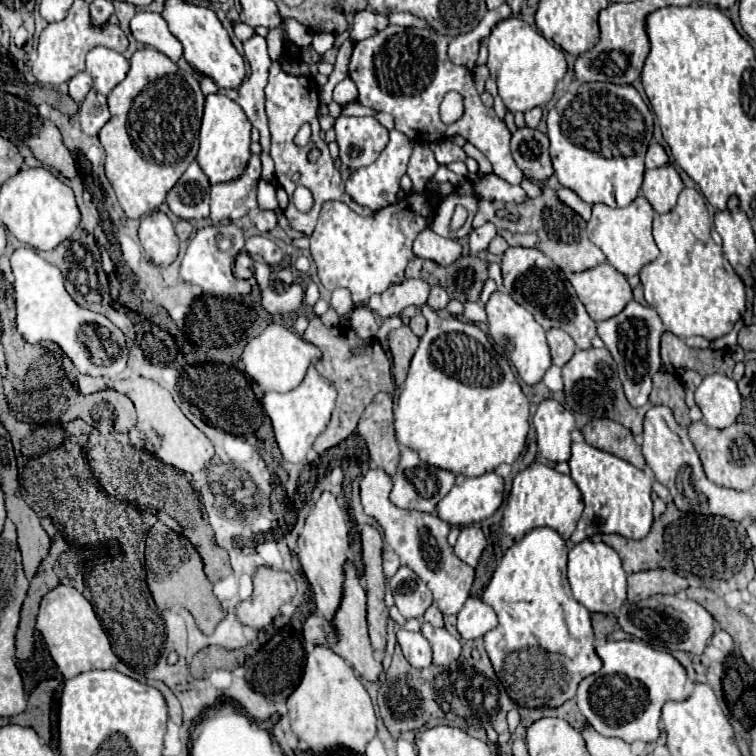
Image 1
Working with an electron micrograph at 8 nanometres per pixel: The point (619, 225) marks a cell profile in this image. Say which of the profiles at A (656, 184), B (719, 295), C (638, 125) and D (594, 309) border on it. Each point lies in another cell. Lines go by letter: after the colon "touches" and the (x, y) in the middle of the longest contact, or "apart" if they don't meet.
A: touches (649, 202)
B: touches (655, 244)
C: touches (616, 207)
D: touches (616, 269)

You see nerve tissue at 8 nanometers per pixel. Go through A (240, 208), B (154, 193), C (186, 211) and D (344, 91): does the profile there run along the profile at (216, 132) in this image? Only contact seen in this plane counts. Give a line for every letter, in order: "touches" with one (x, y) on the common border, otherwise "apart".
A: touches (237, 177)
B: touches (199, 127)
C: touches (203, 172)
D: apart

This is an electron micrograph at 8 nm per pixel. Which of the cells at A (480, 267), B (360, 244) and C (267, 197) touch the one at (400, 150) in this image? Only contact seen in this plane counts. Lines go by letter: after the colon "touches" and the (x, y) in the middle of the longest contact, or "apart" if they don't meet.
A: apart
B: touches (386, 206)
C: apart

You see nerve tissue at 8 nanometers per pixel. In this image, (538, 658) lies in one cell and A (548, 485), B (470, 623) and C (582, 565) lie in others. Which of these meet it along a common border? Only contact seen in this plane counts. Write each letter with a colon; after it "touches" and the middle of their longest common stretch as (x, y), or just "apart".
A: touches (549, 528)
B: touches (495, 615)
C: touches (570, 586)

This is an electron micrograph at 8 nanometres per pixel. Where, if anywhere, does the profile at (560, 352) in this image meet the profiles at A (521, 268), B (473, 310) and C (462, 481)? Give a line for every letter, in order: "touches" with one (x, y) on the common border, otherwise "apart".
A: touches (567, 334)
B: apart
C: apart

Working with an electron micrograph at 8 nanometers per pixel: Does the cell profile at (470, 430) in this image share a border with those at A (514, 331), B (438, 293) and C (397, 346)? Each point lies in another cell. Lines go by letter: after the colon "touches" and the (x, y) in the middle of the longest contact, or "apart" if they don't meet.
A: touches (510, 365)
B: touches (432, 308)
C: touches (410, 364)

